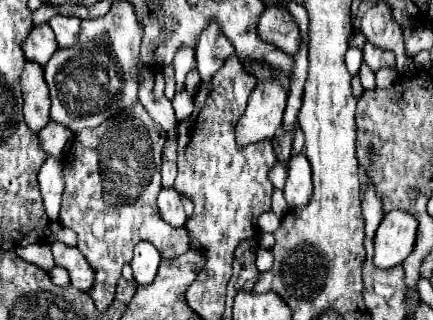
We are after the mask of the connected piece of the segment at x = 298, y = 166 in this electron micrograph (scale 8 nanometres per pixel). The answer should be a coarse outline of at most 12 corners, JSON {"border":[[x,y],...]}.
{"border":[[306,155],[286,165],[284,197],[304,207],[312,197],[312,173]]}

